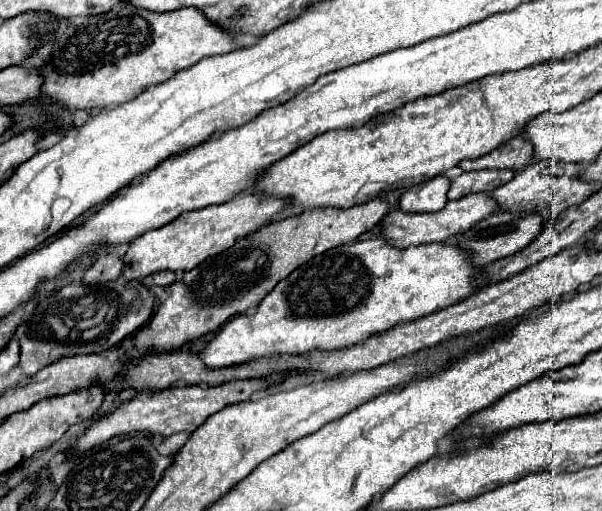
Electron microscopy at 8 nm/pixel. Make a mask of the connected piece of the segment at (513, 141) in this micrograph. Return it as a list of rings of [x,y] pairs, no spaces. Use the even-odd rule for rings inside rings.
[[[520,136],[510,138],[508,142],[500,144],[496,150],[484,154],[476,160],[462,160],[458,166],[466,172],[470,170],[482,170],[482,168],[510,168],[510,170],[522,170],[532,160],[532,146]]]

